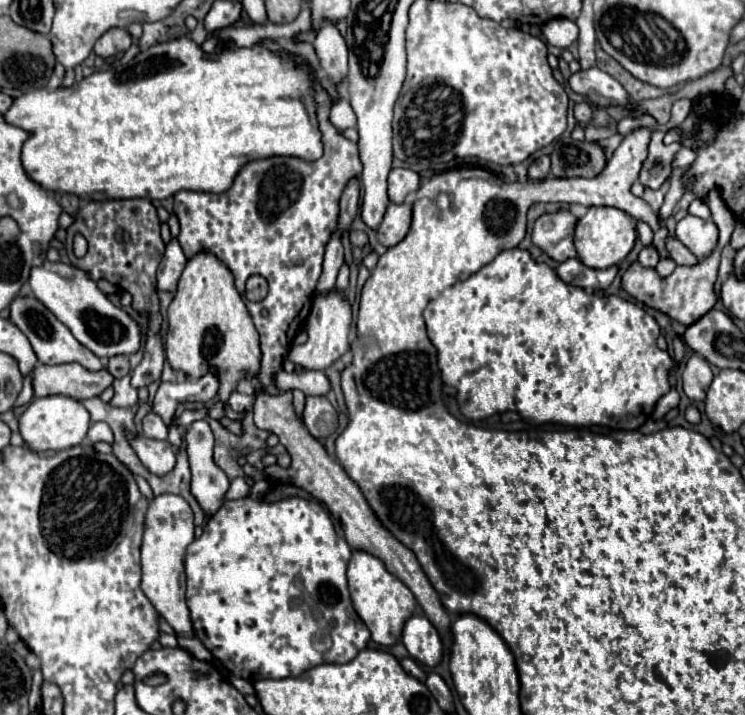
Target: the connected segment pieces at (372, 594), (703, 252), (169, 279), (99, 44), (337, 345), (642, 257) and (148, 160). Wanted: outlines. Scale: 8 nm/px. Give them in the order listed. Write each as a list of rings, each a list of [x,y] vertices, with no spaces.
[[[353,550],[351,554],[347,580],[349,580],[353,606],[357,614],[361,616],[361,620],[365,622],[365,626],[369,628],[373,642],[383,644],[383,646],[395,644],[401,636],[401,628],[405,620],[415,612],[413,592],[401,580],[397,580],[397,576],[393,576],[377,556],[361,552],[361,550]]]
[[[685,216],[677,224],[677,238],[701,260],[703,256],[709,256],[711,250],[717,244],[717,228],[711,220],[701,220],[697,216]]]
[[[173,238],[173,240],[167,244],[165,256],[163,256],[161,264],[159,264],[157,290],[159,290],[159,292],[175,292],[175,290],[177,290],[179,276],[181,276],[185,264],[187,264],[187,258],[185,258],[179,242]]]
[[[111,28],[95,42],[95,54],[101,58],[107,58],[119,52],[125,52],[129,46],[131,46],[129,32],[123,28]]]
[[[331,290],[323,298],[315,298],[309,314],[309,340],[301,346],[289,350],[289,358],[303,366],[303,370],[327,370],[335,360],[339,360],[349,350],[349,326],[351,326],[351,306],[341,294]]]
[[[653,246],[643,248],[641,254],[639,254],[639,262],[641,262],[641,266],[645,266],[645,268],[655,268],[657,262],[659,262],[659,254],[657,254],[657,250],[655,250]]]
[[[181,36],[177,40],[169,40],[163,44],[155,44],[147,48],[145,52],[139,52],[123,70],[107,70],[107,72],[95,72],[87,78],[83,78],[69,88],[57,88],[53,92],[47,90],[31,90],[23,94],[21,98],[15,98],[13,106],[5,114],[5,120],[13,126],[19,126],[23,130],[33,132],[33,136],[23,144],[23,166],[25,172],[41,184],[47,190],[55,192],[71,192],[85,200],[123,200],[123,198],[147,198],[147,200],[165,200],[179,190],[197,190],[197,192],[225,192],[235,176],[241,172],[241,168],[253,160],[263,160],[269,156],[293,156],[301,160],[319,160],[323,152],[323,140],[317,120],[317,100],[315,100],[315,68],[303,58],[301,64],[295,62],[295,58],[283,56],[279,52],[269,50],[263,42],[257,42],[251,48],[227,48],[215,54],[203,52],[199,44],[195,44],[191,38]]]

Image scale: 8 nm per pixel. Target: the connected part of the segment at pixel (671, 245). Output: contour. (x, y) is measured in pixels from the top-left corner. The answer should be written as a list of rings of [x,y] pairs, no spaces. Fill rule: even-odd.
[[[667,236],[667,240],[665,240],[665,246],[667,246],[667,250],[669,250],[669,256],[677,262],[677,264],[687,264],[687,266],[691,266],[691,264],[695,264],[697,262],[697,258],[675,238],[675,236]]]

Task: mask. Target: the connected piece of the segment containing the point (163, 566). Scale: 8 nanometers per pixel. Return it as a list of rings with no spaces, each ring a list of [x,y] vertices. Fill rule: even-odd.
[[[161,494],[149,502],[141,544],[141,588],[155,610],[181,636],[193,636],[189,608],[185,604],[185,552],[193,542],[193,530],[193,510],[185,502],[185,498],[177,494]]]

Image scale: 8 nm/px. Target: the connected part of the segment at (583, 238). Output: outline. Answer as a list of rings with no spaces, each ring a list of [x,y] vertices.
[[[589,208],[589,212],[577,222],[575,228],[575,248],[579,254],[579,260],[589,266],[589,268],[609,268],[627,258],[631,252],[633,244],[637,240],[637,230],[635,230],[635,218],[629,216],[627,212],[621,212],[617,208]]]

